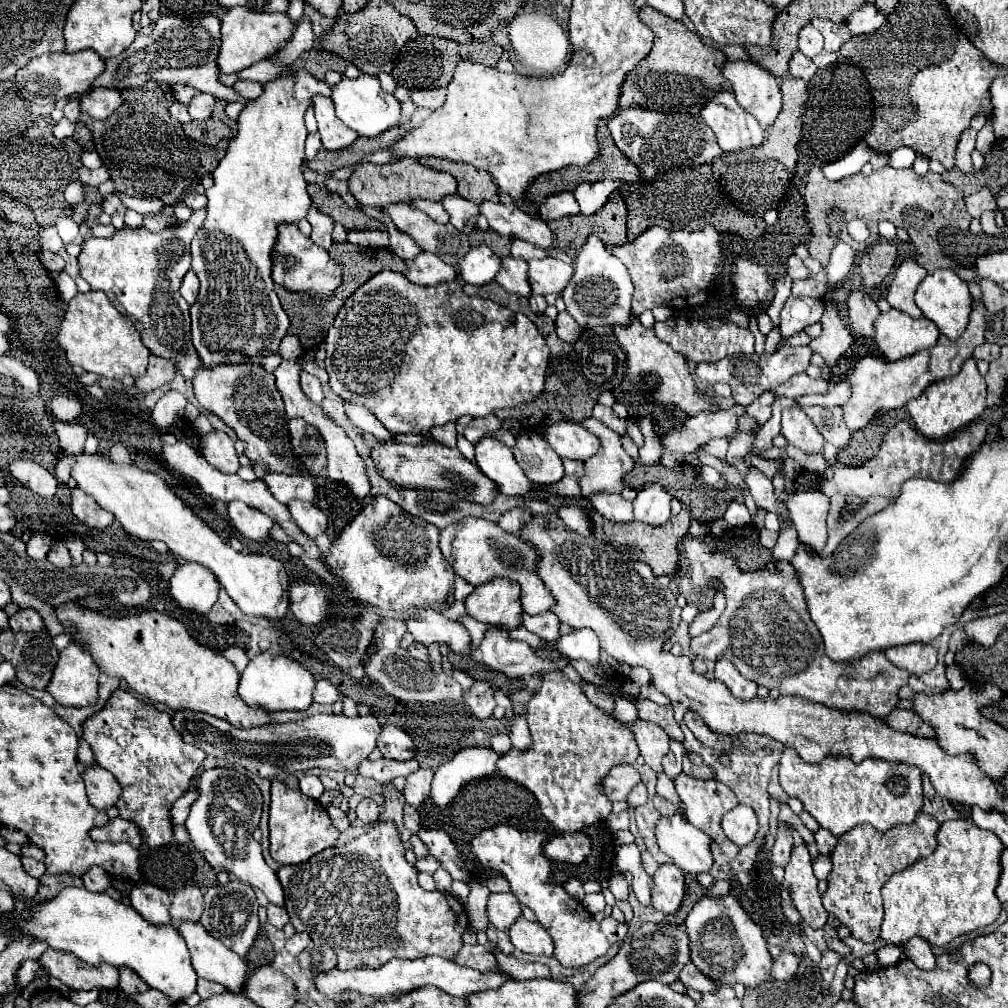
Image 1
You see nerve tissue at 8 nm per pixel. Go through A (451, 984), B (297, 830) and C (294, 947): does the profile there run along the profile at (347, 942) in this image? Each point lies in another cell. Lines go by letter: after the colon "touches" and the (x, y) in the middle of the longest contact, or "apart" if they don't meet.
A: touches (395, 957)
B: touches (309, 858)
C: touches (307, 933)

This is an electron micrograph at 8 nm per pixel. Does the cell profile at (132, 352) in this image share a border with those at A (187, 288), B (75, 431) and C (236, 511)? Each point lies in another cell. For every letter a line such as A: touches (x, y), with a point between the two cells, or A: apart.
A: apart
B: apart
C: apart

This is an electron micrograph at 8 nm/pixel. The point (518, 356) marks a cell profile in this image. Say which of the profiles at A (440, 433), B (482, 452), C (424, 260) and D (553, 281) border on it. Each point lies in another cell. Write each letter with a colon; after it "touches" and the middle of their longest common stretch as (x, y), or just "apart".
A: touches (441, 425)
B: apart
C: touches (427, 285)
D: apart

